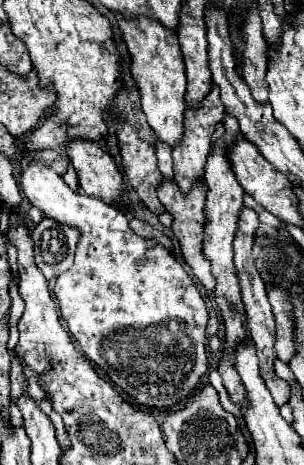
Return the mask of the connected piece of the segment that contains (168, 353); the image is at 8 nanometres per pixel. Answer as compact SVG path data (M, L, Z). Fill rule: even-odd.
M30 157L20 175L20 187L30 203L38 207L44 217L56 221L58 225L68 225L80 231L74 265L70 271L62 273L56 279L54 287L54 297L58 299L60 315L68 323L70 335L82 347L86 357L94 361L106 373L106 377L128 397L150 409L172 411L194 393L208 371L208 311L192 277L158 241L138 237L128 227L128 219L120 209L106 205L96 197L74 193L68 185L64 185L58 173L46 169L46 165L32 163Z

